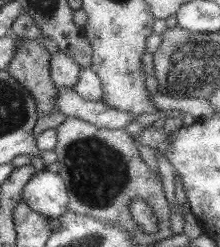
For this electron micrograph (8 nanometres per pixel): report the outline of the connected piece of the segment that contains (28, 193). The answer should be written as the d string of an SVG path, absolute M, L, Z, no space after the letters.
M47 170L34 173L22 187L20 200L47 218L57 218L67 209L67 193L64 183L56 173Z

